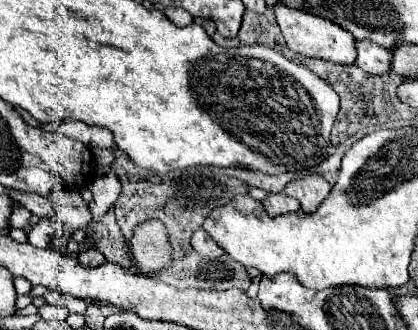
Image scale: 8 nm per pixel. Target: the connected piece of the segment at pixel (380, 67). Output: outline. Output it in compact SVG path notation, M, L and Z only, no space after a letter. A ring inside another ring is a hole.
M356 41L356 65L366 71L366 73L374 73L374 75L382 75L386 71L390 71L390 53L388 49L370 43L370 41Z

